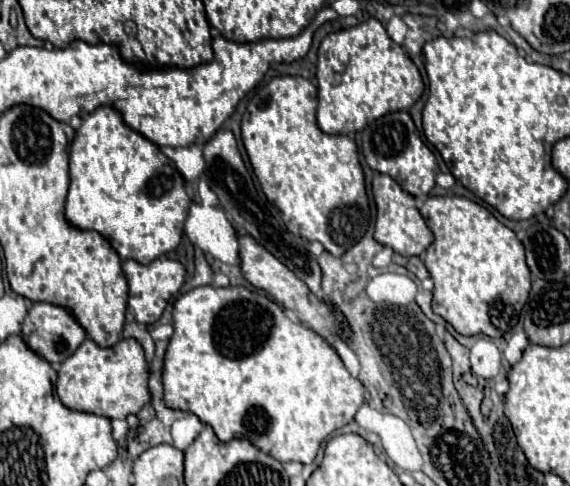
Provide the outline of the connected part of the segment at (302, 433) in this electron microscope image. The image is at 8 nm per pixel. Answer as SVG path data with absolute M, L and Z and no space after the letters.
M198 286L186 294L182 294L176 302L174 302L174 310L172 310L172 318L174 318L174 334L170 338L170 344L166 348L166 356L164 356L164 370L162 370L162 384L164 384L164 402L168 408L172 410L182 410L182 412L192 412L196 414L204 424L212 426L218 440L232 440L232 438L246 438L252 440L252 444L256 444L256 448L260 448L264 454L280 460L280 462L302 462L302 464L312 464L320 444L338 428L346 426L348 422L352 422L356 410L364 404L364 386L360 384L358 378L352 378L350 372L344 368L340 356L332 350L332 346L318 336L314 330L306 328L300 322L292 322L284 310L272 302L270 298L256 294L244 286L228 286L228 288L214 288L214 286Z

